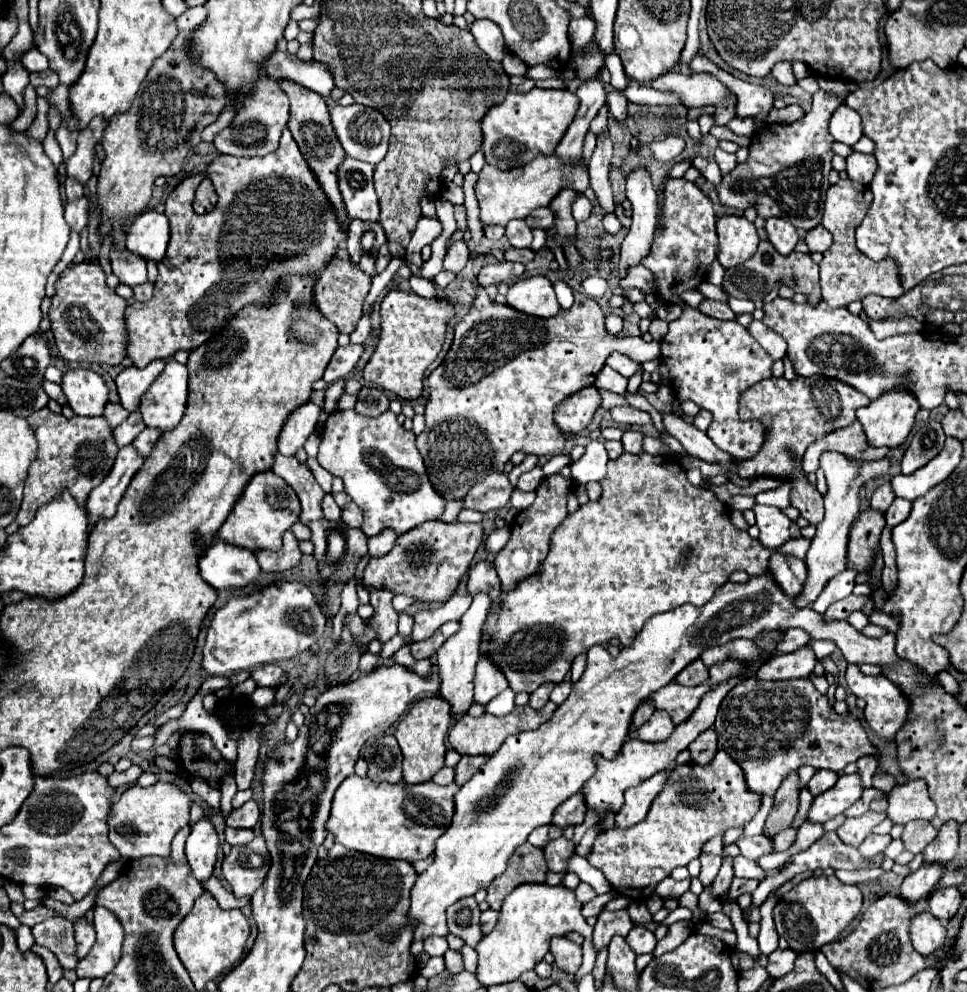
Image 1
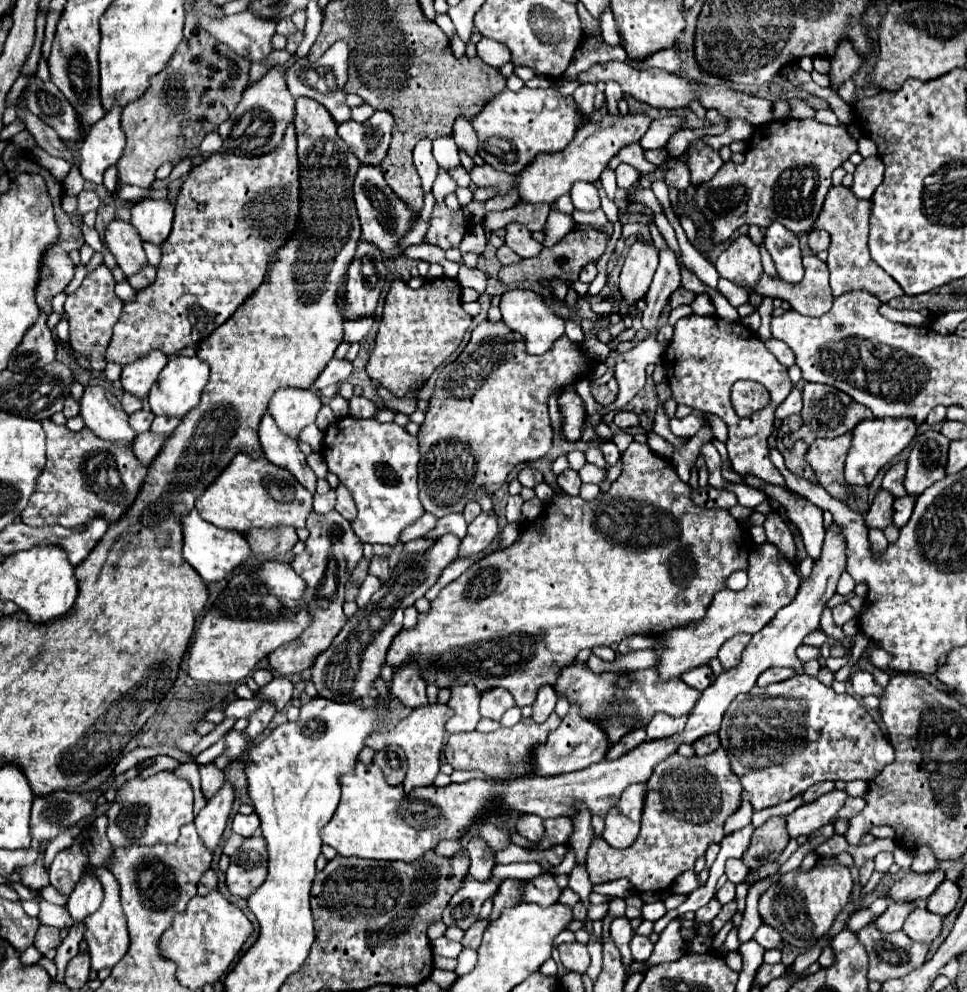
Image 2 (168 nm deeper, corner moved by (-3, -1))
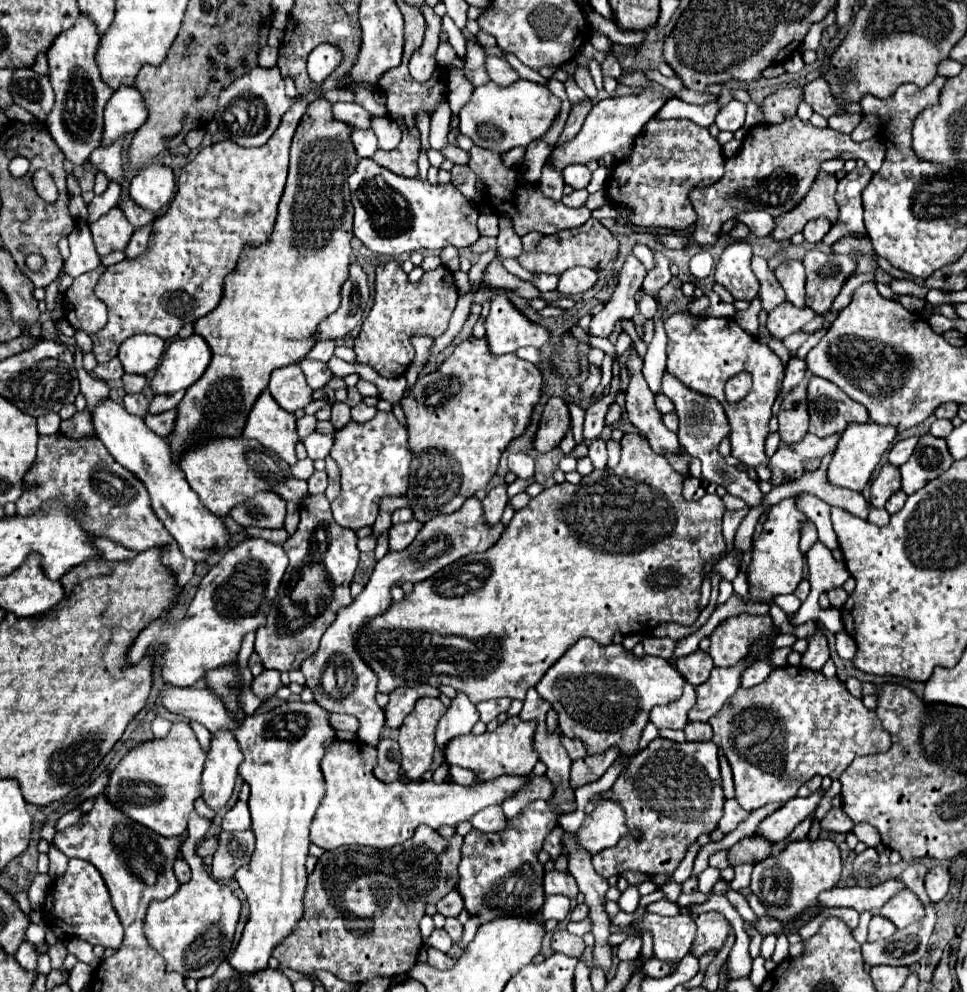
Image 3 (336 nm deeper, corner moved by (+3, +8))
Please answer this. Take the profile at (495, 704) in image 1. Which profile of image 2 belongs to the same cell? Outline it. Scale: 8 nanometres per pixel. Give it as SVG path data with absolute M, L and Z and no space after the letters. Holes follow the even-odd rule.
M515 705L515 707L511 707L503 717L501 717L501 725L503 727L511 727L511 725L515 725L515 723L519 723L519 719L521 719L521 709Z

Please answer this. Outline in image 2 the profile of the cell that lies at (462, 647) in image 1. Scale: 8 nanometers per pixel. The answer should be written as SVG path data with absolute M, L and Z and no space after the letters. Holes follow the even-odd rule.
M467 683L467 685L451 685L451 699L449 699L449 707L455 711L455 715L447 721L445 729L447 733L461 733L461 731L471 731L475 729L477 721L481 719L479 715L479 691L475 689L475 685Z

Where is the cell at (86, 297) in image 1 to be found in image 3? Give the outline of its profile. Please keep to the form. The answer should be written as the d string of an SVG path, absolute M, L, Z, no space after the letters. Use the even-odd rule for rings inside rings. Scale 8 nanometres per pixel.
M99 266L97 270L91 270L87 274L81 274L73 280L71 288L63 294L63 310L65 318L75 330L83 330L87 334L99 332L107 322L107 308L105 304L93 294L93 288L101 274L105 272L105 266Z

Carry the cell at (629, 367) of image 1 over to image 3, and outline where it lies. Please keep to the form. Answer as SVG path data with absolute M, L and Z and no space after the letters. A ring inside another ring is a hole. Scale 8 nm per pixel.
M619 376L611 380L611 386L609 386L609 392L605 394L605 398L599 398L597 402L593 402L587 408L587 414L585 414L585 440L595 440L601 434L601 430L605 426L607 408L609 408L609 404L613 404L617 392L619 392Z

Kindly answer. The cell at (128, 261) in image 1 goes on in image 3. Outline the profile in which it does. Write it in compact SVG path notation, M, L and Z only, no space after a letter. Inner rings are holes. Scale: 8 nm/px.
M111 208L105 216L93 222L89 228L91 228L93 244L99 256L111 254L115 250L125 250L133 234L133 226L129 224L129 220L119 208Z

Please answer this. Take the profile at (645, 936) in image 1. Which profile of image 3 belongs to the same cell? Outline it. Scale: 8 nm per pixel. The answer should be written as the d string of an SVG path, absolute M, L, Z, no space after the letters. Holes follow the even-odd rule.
M629 936L627 940L623 940L617 946L615 956L619 960L635 960L635 958L639 958L639 952L641 952L641 938L639 936Z

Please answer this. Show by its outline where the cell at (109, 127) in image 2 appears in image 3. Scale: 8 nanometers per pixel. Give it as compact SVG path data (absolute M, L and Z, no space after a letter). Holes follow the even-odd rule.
M121 86L105 106L103 146L111 146L119 136L135 132L147 120L147 104L135 86Z

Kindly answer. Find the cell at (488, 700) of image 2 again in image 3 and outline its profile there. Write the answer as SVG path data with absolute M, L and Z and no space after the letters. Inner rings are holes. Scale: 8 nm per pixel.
M499 698L499 700L489 700L489 702L479 702L477 704L477 710L481 714L481 720L485 724L489 724L491 720L495 720L499 714L507 712L507 708L511 706L511 700L509 698Z

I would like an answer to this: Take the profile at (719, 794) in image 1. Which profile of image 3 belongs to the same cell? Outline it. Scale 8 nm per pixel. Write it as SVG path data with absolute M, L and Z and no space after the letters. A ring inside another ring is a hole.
M655 738L637 756L631 756L615 784L593 798L609 796L625 808L627 828L639 828L643 838L637 842L631 834L621 836L617 846L593 858L593 868L599 876L619 876L623 870L643 872L647 876L673 874L683 860L687 846L701 834L717 828L723 816L723 788L719 776L719 748L715 742L671 742Z

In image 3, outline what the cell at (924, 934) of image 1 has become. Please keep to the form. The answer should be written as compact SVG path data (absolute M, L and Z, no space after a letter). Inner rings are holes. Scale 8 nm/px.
M901 890L897 892L897 896L893 896L889 902L885 902L885 906L879 910L881 916L889 918L897 928L905 928L913 922L919 922L925 916L923 904L917 898L917 894L909 892L909 890Z

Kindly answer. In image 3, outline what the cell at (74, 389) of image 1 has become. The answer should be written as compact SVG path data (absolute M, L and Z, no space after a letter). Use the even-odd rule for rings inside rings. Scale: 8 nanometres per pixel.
M105 400L93 412L93 424L97 430L97 438L107 446L111 456L145 484L155 516L177 540L181 552L187 558L199 562L207 558L215 548L223 548L227 544L225 524L219 516L211 514L201 504L199 496L189 488L183 470L173 460L173 450L169 448L169 442L149 430L143 418L125 412L125 408L113 400Z

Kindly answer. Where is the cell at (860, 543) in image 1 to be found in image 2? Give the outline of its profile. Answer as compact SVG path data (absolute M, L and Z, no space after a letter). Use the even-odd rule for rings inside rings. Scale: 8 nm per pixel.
M879 491L865 513L865 525L871 529L885 529L893 521L893 495L887 491Z

